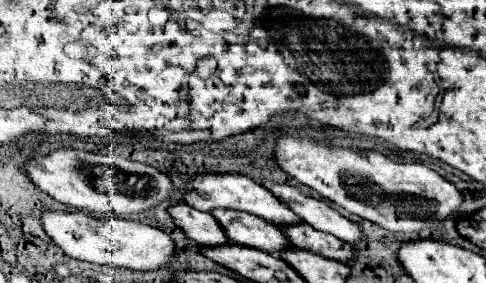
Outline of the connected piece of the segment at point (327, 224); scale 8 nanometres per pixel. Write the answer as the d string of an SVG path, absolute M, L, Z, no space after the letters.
M262 181L262 185L270 187L270 191L280 201L284 201L292 211L296 211L296 215L300 215L304 219L304 223L312 225L314 229L330 233L330 235L334 235L334 237L338 237L350 245L362 245L364 243L364 233L362 233L360 225L346 219L338 211L334 211L322 199L308 197L290 185L280 185L280 183L272 183L272 181Z

